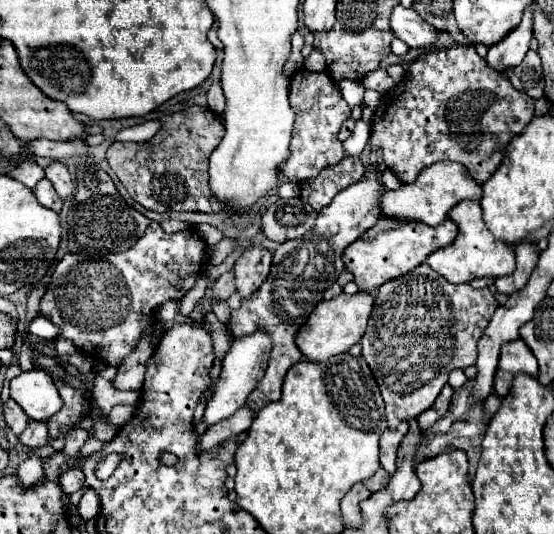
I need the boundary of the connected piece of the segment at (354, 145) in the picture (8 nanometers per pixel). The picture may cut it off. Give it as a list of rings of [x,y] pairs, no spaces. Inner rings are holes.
[[[356,120],[356,128],[354,128],[352,136],[344,142],[348,156],[360,156],[368,138],[370,138],[370,124],[366,124],[364,120]]]

